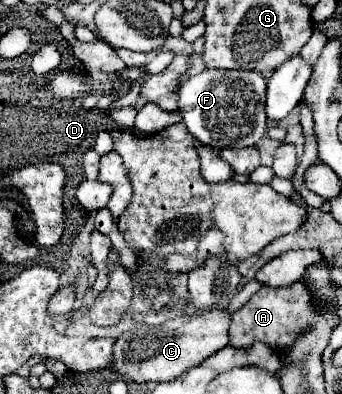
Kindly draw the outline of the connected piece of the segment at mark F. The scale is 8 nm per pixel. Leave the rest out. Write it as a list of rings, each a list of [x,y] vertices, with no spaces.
[[[205,69],[177,87],[179,111],[189,133],[213,149],[253,147],[267,131],[265,89],[267,81],[261,73]]]

